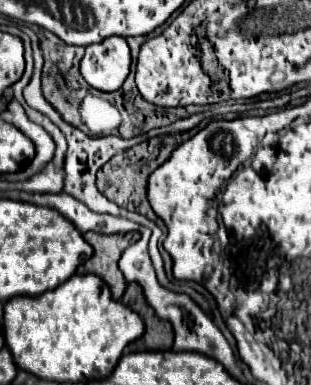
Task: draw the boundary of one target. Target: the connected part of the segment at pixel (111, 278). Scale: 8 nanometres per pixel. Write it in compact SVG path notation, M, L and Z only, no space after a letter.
M86 232L86 242L94 248L94 256L84 262L78 272L80 274L96 274L100 276L112 292L114 300L120 300L126 290L126 278L122 276L118 268L118 260L122 252L130 246L128 234L98 234L98 232Z

